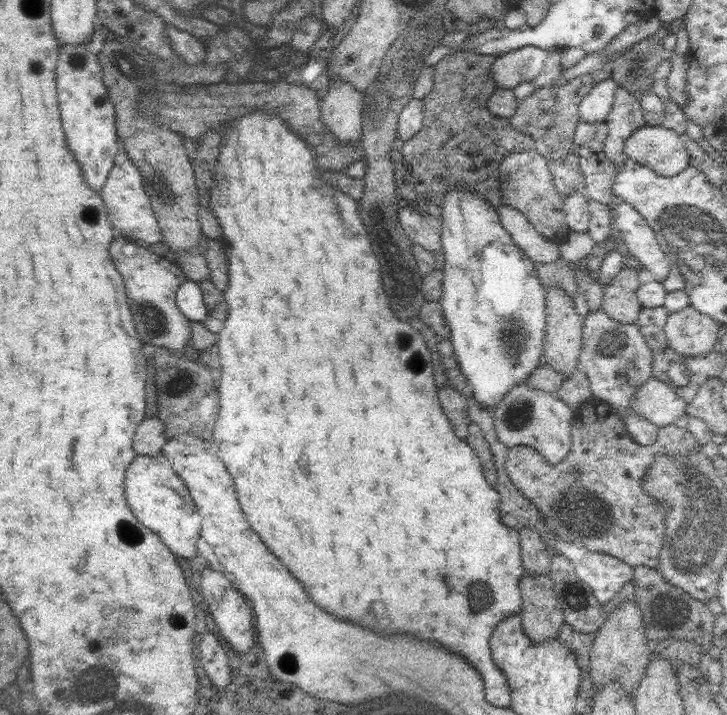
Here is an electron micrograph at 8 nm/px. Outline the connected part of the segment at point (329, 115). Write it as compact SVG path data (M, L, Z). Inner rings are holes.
M333 76L327 96L319 102L323 126L341 142L361 142L363 92Z

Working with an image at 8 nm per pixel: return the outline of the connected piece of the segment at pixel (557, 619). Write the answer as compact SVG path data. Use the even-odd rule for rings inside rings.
M523 574L519 580L521 590L521 626L533 644L553 640L559 636L559 628L565 624L563 610L553 592L551 576Z

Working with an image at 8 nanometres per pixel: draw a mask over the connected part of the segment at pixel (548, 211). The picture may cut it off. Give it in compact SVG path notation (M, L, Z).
M521 150L507 154L499 164L499 186L501 186L501 202L519 210L531 224L531 228L545 240L559 244L567 238L569 228L563 214L563 196L555 192L553 178L547 170L547 158L537 150Z

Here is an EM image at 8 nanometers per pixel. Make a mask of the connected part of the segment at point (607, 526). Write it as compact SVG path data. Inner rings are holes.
M593 398L585 402L581 408L577 408L575 418L571 420L571 448L563 462L551 466L539 456L537 450L527 446L517 446L517 448L507 448L505 472L509 480L517 486L521 496L537 508L539 518L559 540L579 542L589 552L609 554L613 558L623 560L631 568L645 566L649 570L655 570L659 564L659 550L665 544L665 514L669 504L651 500L641 490L641 482L655 458L659 456L685 458L697 450L701 450L701 446L695 442L691 432L687 428L677 428L675 424L661 428L657 432L655 444L639 446L627 434L623 418L605 402Z

